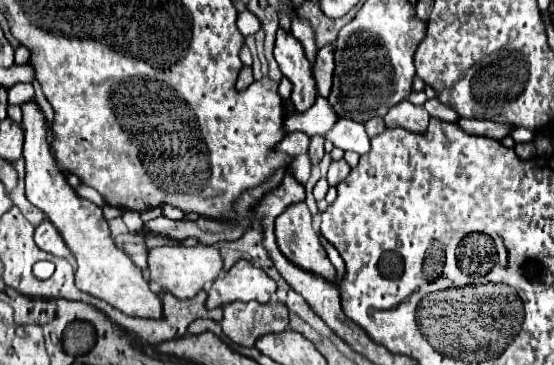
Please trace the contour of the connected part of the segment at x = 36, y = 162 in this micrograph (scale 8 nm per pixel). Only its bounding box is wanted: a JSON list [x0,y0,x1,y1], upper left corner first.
[21,100,161,318]

